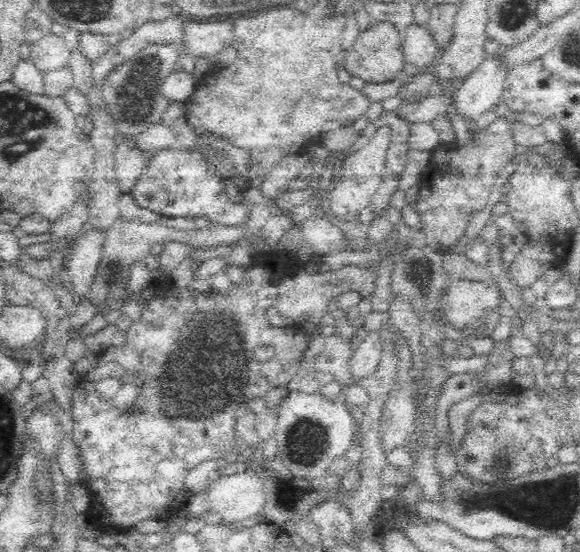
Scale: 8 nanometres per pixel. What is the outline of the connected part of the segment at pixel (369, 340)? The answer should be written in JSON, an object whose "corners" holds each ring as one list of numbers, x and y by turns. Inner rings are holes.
{"corners":[[379,329,367,332,350,360,350,370,354,383,358,385,363,378,369,378,378,368,383,352,383,337]]}

